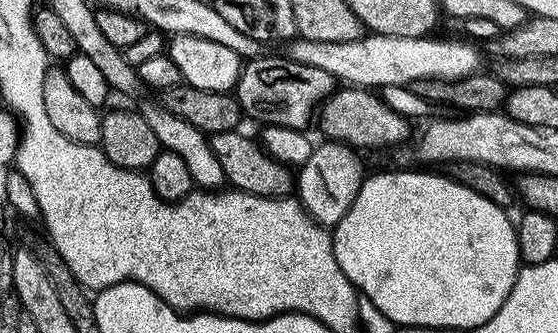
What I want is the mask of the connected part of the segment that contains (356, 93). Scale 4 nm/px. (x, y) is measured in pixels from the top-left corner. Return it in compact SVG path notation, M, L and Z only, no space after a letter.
M342 87L322 106L320 110L320 125L322 121L323 138L341 141L344 145L353 145L359 151L366 149L382 149L385 145L402 145L410 137L411 122L392 109L377 92L367 91L357 87Z

